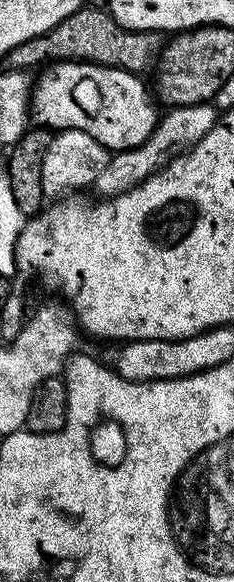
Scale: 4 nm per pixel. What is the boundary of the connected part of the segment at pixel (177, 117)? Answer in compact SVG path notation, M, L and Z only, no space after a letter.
M215 104L207 105L177 105L167 110L168 114L161 116L156 122L156 130L142 143L133 149L121 149L109 156L106 168L102 175L98 175L94 186L95 192L101 198L107 199L125 193L127 189L134 188L158 169L163 169L173 157L191 150L214 127L218 120L218 110Z

